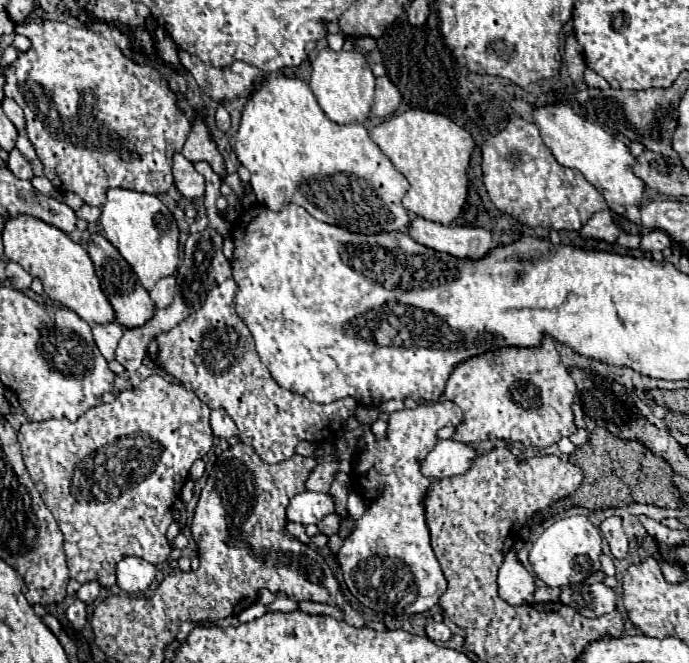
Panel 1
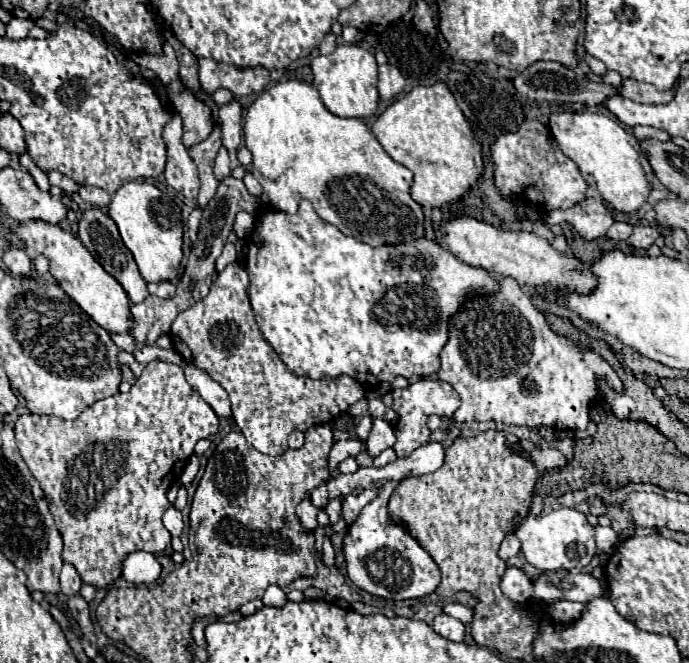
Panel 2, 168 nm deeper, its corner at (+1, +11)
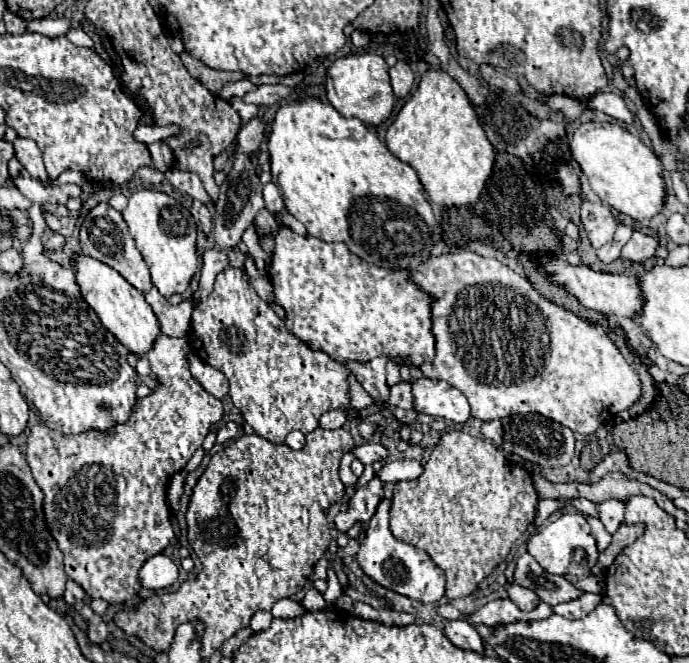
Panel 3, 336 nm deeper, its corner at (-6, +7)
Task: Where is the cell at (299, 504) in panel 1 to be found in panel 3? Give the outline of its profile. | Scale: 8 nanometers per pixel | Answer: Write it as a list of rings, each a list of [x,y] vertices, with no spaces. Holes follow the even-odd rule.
[[[395,460],[395,462],[387,462],[381,468],[379,478],[383,480],[383,484],[387,484],[399,480],[415,480],[421,476],[421,472],[423,472],[423,464],[419,460]]]

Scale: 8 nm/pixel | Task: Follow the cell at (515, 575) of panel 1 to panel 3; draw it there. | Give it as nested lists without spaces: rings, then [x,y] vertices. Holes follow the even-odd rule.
[[[511,584],[507,592],[509,592],[509,598],[511,598],[521,610],[525,610],[525,612],[533,610],[533,608],[541,602],[539,596],[537,596],[533,590],[529,590],[529,588],[519,588],[517,584]]]

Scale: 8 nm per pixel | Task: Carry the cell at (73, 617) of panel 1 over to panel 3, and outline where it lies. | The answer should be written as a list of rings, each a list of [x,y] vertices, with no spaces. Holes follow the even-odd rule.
[[[83,606],[81,608],[81,616],[87,620],[89,628],[87,628],[87,634],[89,634],[89,640],[93,644],[103,644],[107,640],[107,626],[105,622],[101,620],[99,614],[95,614],[89,606]]]

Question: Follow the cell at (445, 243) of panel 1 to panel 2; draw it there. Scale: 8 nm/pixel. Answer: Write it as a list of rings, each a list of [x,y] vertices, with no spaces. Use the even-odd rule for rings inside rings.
[[[450,218],[440,226],[434,226],[438,232],[438,240],[444,248],[448,248],[458,260],[480,266],[494,276],[510,276],[520,286],[542,286],[542,288],[568,288],[576,292],[590,292],[596,286],[596,276],[592,270],[578,262],[572,256],[556,252],[544,238],[538,238],[530,232],[510,232],[502,228],[494,228],[488,222],[480,222],[476,218]]]

